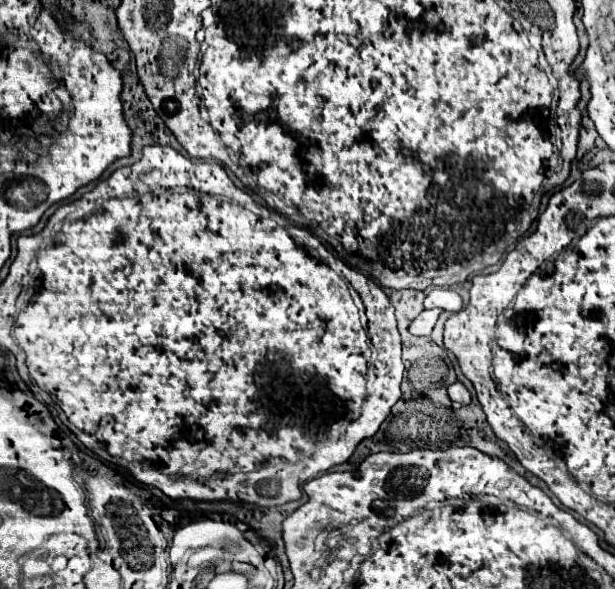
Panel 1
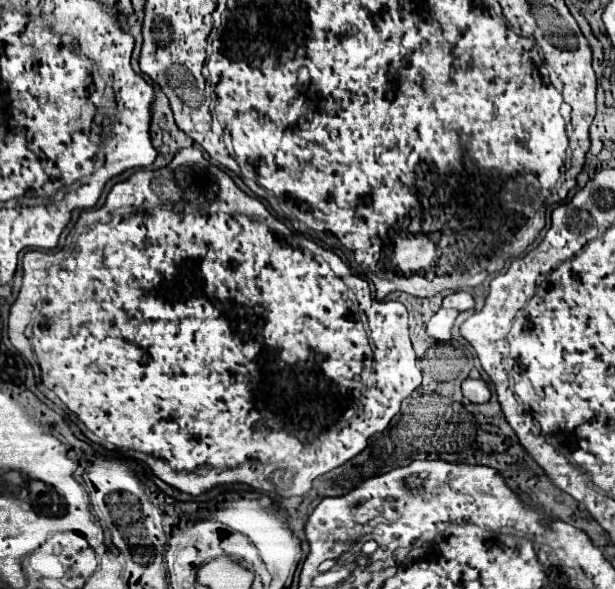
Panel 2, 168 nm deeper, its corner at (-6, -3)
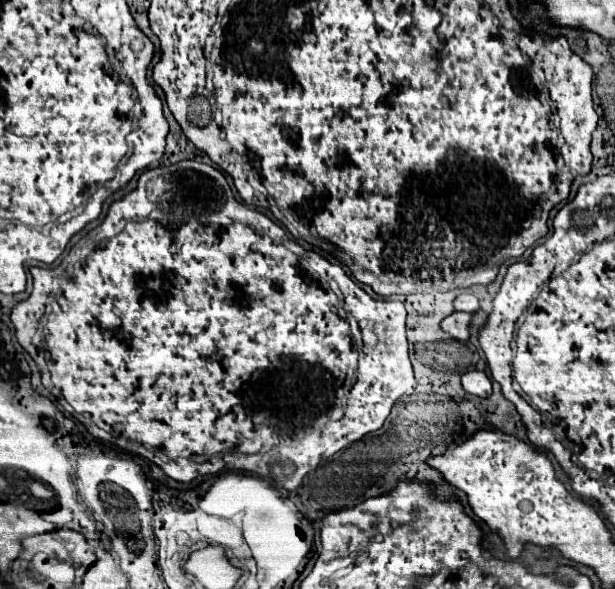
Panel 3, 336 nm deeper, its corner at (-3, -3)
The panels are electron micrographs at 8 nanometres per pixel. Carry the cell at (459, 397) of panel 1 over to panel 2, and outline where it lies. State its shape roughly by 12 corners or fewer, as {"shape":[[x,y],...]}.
{"shape":[[482,378],[462,382],[464,398],[474,404],[490,400],[490,388]]}

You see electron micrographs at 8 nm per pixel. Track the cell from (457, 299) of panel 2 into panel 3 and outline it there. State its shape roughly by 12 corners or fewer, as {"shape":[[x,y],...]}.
{"shape":[[459,294],[453,308],[475,312],[479,300],[473,294]]}

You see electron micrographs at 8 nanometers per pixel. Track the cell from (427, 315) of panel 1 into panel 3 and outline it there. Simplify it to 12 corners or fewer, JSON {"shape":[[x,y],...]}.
{"shape":[[453,312],[441,320],[441,330],[455,340],[467,340],[471,314]]}

